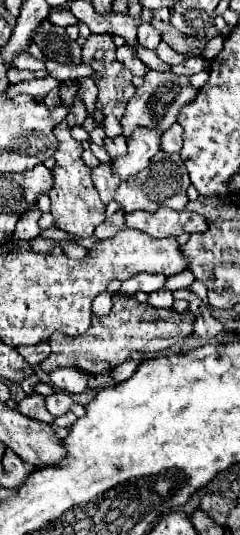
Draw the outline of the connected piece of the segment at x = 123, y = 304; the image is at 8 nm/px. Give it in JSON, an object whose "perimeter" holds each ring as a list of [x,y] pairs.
{"perimeter":[[[112,294],[112,310],[106,316],[94,316],[92,326],[88,332],[80,336],[68,336],[68,334],[52,334],[48,344],[52,348],[52,354],[48,360],[40,364],[42,372],[52,372],[54,368],[72,366],[80,368],[88,374],[100,374],[110,372],[118,364],[122,364],[130,352],[140,350],[146,354],[162,354],[170,346],[176,344],[178,338],[192,334],[194,328],[194,316],[192,312],[176,312],[176,310],[164,310],[164,308],[152,308],[148,304],[140,304],[134,298],[126,298],[120,294]]]}

